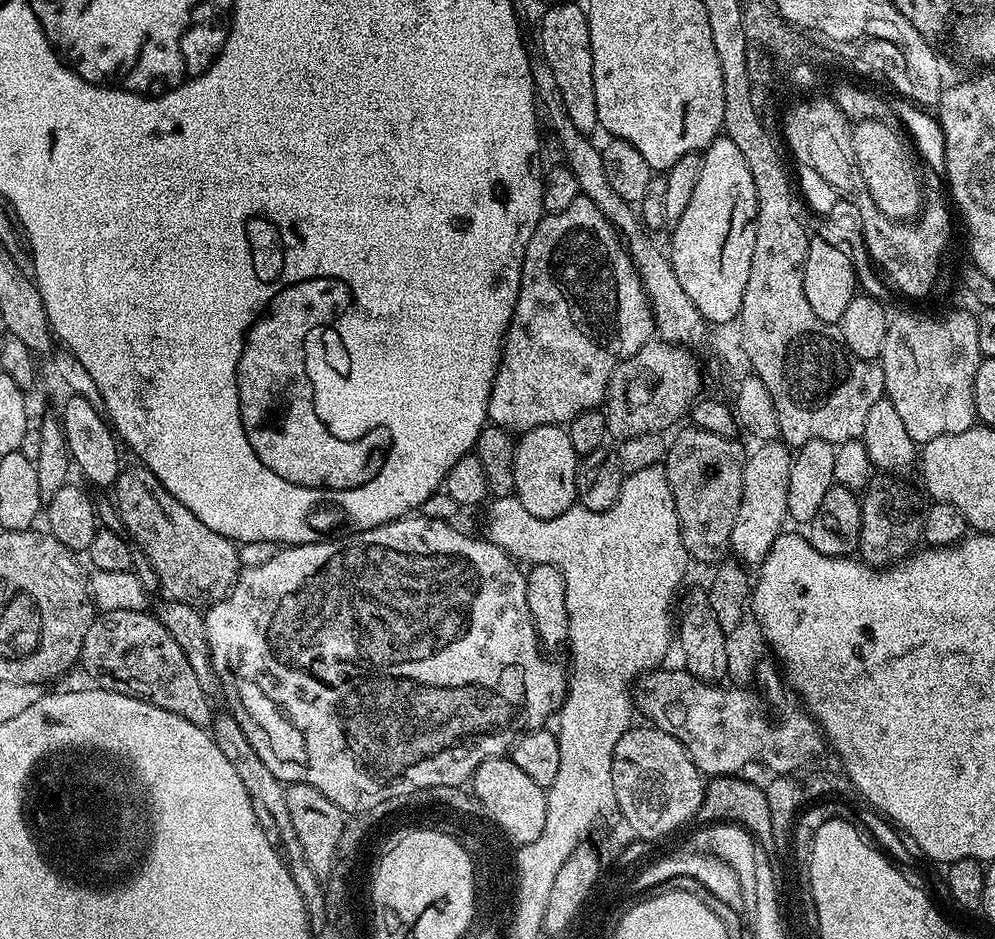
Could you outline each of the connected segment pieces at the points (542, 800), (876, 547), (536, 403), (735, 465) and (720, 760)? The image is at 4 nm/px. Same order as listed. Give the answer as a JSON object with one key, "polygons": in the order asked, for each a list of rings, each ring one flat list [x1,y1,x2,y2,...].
{"polygons":[[[491,756,472,773,472,786,478,794,478,802,486,806,489,821,513,845,529,844,542,834,546,826,548,794,545,788,533,782,510,758]],[[876,474,862,493,860,500,860,547,859,559,873,568,891,566,912,555,921,543,924,531,925,501,920,501,920,496,896,474]],[[580,195,577,200,570,202,570,206,566,206,566,210,558,210,541,216,534,234,530,234,530,242,526,246,524,265,522,266,518,302,514,306,508,333,504,336,504,352,500,356,500,365,496,371,494,386,488,399,488,420,495,427,502,428,509,434,523,434,538,426,567,425,568,421,573,420,578,414,582,414,585,408,595,408,607,397,612,371,626,358,638,354,638,350,642,350,642,346,653,339,653,336,651,304,644,292,639,274,632,264,632,258,628,255,624,240,621,239,617,228,607,220,605,214,591,201,590,197]],[[695,426,687,427,681,427,679,429,681,432,673,440,670,440,662,467,670,482,670,490,674,494,682,546,686,546,689,557,695,563,697,560,700,564,716,566,730,552,734,522,738,518,738,506,742,502,742,478,744,477,746,448,739,444,739,439,710,434,710,430,702,430]],[[653,670,643,677,642,683,644,683,644,697,639,697,638,708,645,712,649,716,651,723,655,727,661,728,666,734,670,734,674,738,678,738,678,742,684,744,685,750,690,754,690,758,694,762,694,766,705,777,711,778,713,776,730,776,733,774,743,773,744,767,747,764,752,764,755,760,761,760,766,767,769,768,772,774,792,774,795,773,795,768,804,768,816,755,819,754,823,748,826,748,826,737,820,730,819,724,808,715,807,711,799,710,800,712,792,712,785,720,768,720,768,716,764,713,765,705,762,703,761,697,757,695,755,691,752,692,748,688,723,688,725,685,720,682,709,682,706,680,699,680,698,677,692,676,686,670,679,670,680,672,664,672,665,670]]]}

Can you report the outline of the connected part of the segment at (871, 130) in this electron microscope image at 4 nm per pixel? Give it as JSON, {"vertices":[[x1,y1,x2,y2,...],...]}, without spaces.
{"vertices":[[857,120,851,125,854,158,866,182,872,205,892,220,911,221,921,213,924,200,922,176,917,165,908,161,905,147,900,149,896,137,879,120]]}

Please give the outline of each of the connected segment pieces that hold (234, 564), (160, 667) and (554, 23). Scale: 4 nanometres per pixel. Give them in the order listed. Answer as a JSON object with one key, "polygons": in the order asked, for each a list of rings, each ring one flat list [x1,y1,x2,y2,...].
{"polygons":[[[125,467,114,485,115,508,127,539,144,551,169,601,195,606,217,604,232,589,242,571,236,541,210,530,206,522,198,522,198,518,154,478,151,470,135,467]],[[114,610,113,612,100,612,92,621,90,630,86,630,86,642,82,642,79,667,88,671,88,676,93,685,105,688,111,692,121,692,127,696,137,696,139,700,150,702,162,710,170,710,186,722,197,724,199,728,207,729,212,720,212,708,209,697,202,690,198,677,194,674,193,667,186,660,182,652,182,646,174,642,174,638,166,630,166,626,160,624,151,611,145,610]],[[556,4,545,7,544,17,538,25,540,31,539,55,554,70,558,90,562,90,562,102,570,122,582,133,597,131,598,110,594,106,594,62,590,46,588,13,576,4]]]}

